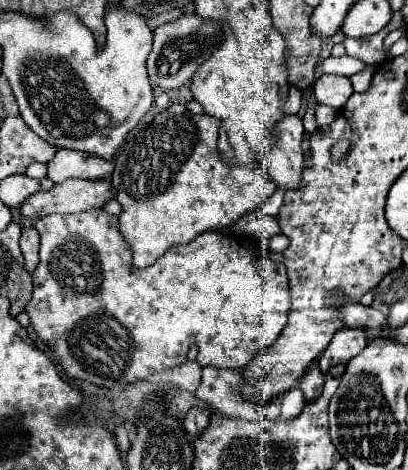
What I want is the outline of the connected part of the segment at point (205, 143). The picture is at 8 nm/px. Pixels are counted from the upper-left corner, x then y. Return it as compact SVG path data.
M172 104L164 112L156 114L148 128L142 128L132 140L128 140L116 160L112 172L112 186L116 188L116 200L122 204L120 232L132 252L134 268L146 268L154 264L172 246L192 242L198 234L220 230L234 224L244 214L258 210L266 198L276 190L272 178L260 170L258 164L228 166L220 160L216 140L220 122L208 114L190 114L186 106Z

